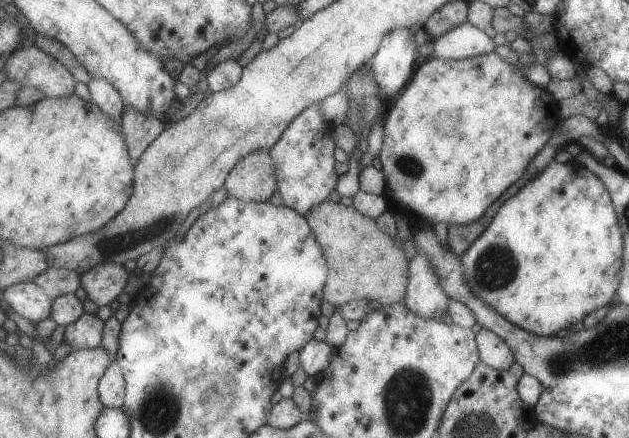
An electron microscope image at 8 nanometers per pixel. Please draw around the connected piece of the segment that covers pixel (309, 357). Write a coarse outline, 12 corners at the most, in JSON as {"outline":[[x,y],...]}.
{"outline":[[310,341],[298,351],[300,368],[317,379],[331,367],[336,349]]}

